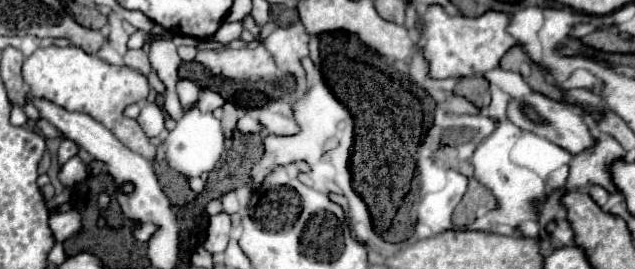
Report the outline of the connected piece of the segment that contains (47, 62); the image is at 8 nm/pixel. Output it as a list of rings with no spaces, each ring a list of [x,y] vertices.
[[[50,45],[36,49],[22,65],[22,77],[30,85],[30,95],[50,99],[68,111],[82,111],[98,119],[106,129],[110,129],[128,149],[140,153],[142,157],[154,161],[156,147],[148,141],[136,119],[124,117],[124,107],[138,103],[148,97],[148,79],[132,67],[116,67],[104,63],[98,55],[90,55],[80,47],[58,47]]]

